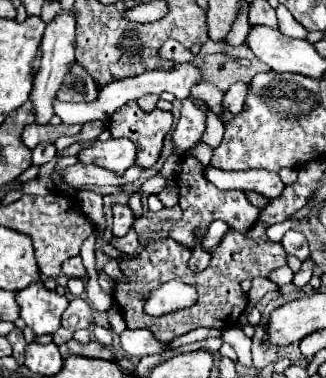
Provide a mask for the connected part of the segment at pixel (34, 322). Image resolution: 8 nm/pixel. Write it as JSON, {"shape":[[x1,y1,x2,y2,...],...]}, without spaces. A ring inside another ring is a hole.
{"shape":[[40,281,18,291,20,317,34,331,34,335,54,335,60,329,62,313,68,307,68,299,56,291,48,291]]}

